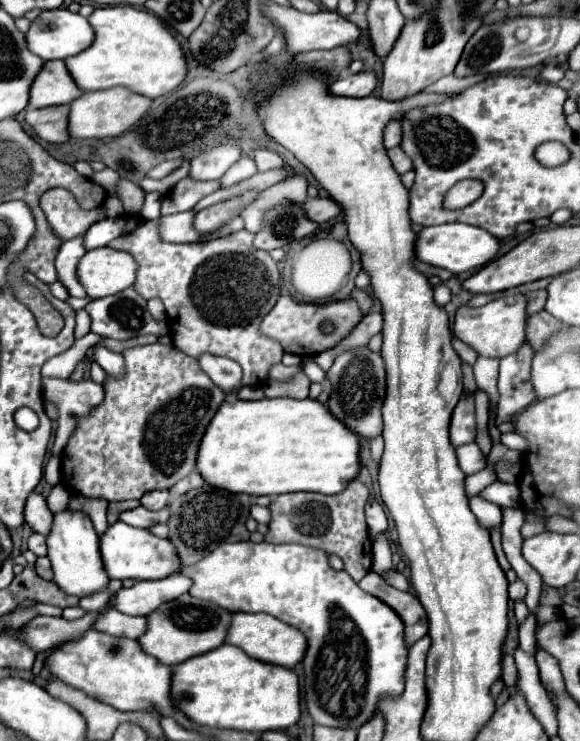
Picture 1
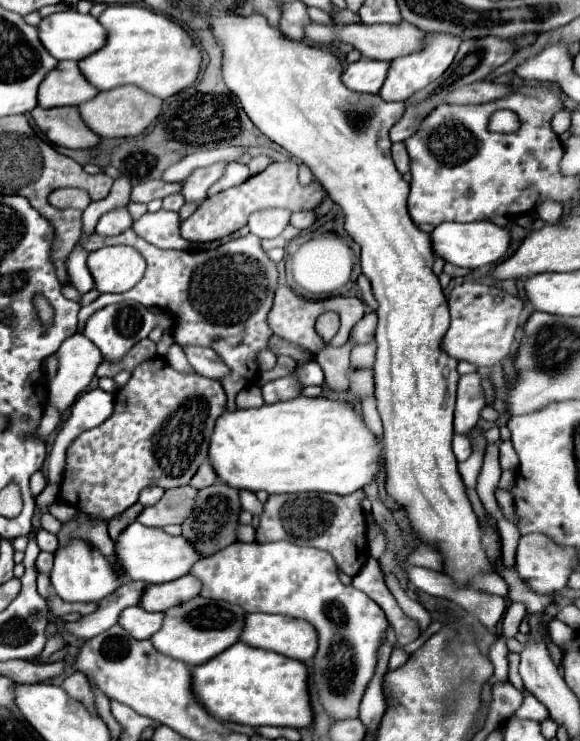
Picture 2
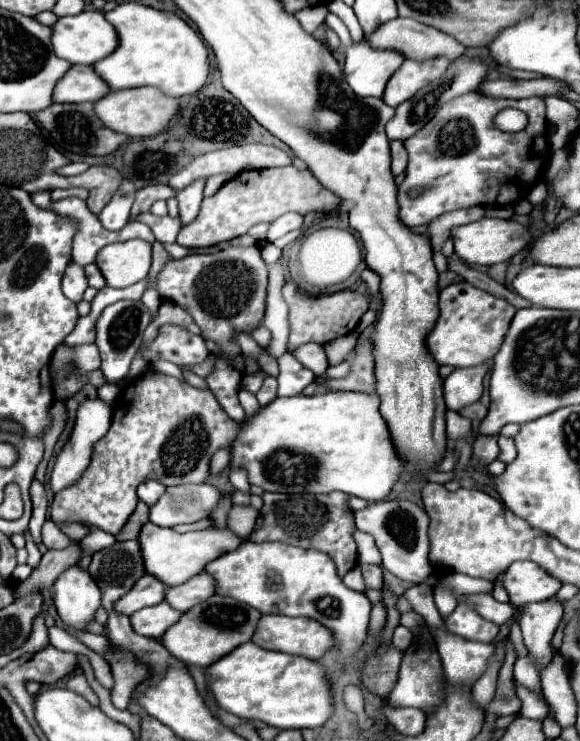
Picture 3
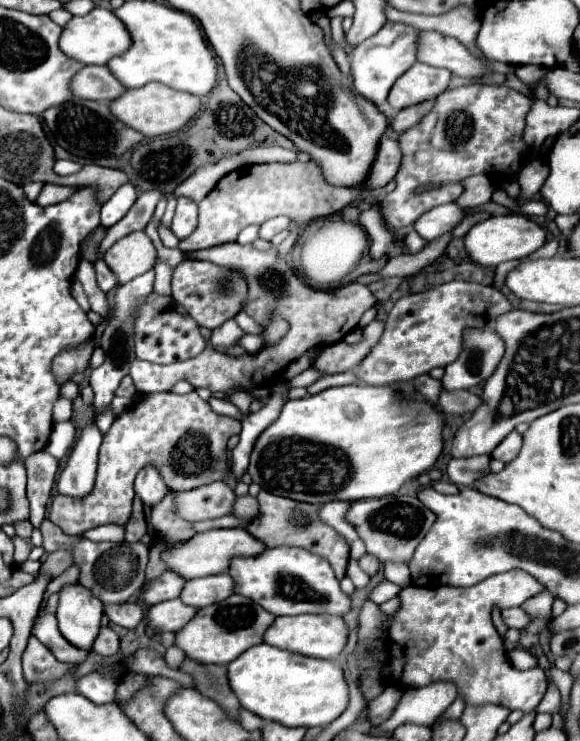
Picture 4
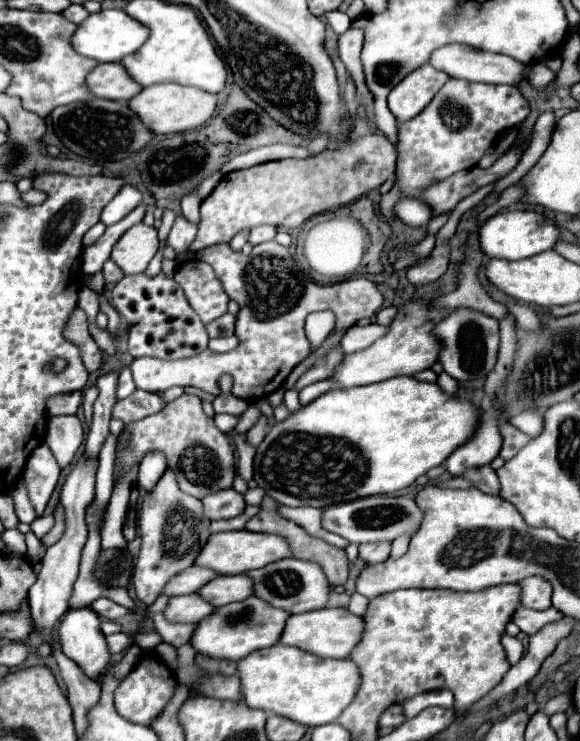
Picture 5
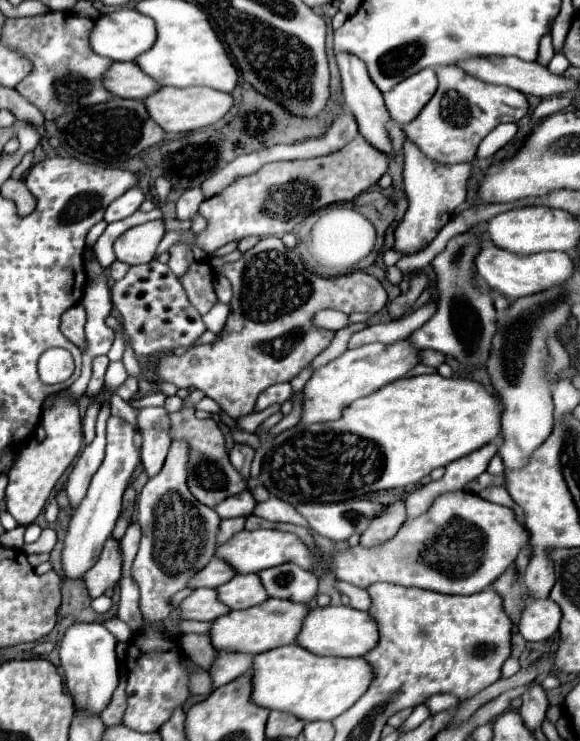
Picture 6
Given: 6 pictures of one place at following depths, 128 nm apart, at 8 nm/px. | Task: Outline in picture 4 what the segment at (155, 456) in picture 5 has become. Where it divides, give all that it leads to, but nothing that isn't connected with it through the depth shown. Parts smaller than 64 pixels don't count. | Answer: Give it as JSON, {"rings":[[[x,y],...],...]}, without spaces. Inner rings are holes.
{"rings":[[[144,466],[134,480],[134,490],[142,498],[144,504],[154,506],[164,498],[164,494],[168,492],[168,486],[164,484],[164,480],[156,468]]]}

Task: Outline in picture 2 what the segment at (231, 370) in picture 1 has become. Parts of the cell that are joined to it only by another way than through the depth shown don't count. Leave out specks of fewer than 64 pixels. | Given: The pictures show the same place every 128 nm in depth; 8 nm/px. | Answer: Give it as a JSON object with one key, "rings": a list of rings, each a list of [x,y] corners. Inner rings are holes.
{"rings":[[[182,346],[188,362],[192,364],[192,368],[206,378],[212,380],[220,380],[228,374],[228,368],[224,366],[224,362],[220,360],[220,356],[216,356],[216,352],[212,352],[212,348],[204,348],[204,346]]]}

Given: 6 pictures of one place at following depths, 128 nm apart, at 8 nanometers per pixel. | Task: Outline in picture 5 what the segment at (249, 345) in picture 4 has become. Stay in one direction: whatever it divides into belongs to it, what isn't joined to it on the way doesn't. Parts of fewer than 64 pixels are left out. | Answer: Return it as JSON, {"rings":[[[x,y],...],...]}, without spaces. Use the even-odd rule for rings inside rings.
{"rings":[[[228,336],[228,338],[212,338],[210,340],[210,350],[214,352],[228,352],[232,348],[238,346],[238,338],[236,336]]]}

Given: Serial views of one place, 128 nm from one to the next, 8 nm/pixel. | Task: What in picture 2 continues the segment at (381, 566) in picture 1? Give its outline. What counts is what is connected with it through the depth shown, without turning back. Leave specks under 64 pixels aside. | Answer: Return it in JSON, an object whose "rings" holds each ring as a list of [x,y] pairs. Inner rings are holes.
{"rings":[[[386,576],[386,584],[388,584],[390,592],[394,594],[394,598],[396,598],[398,606],[404,610],[404,614],[406,614],[406,616],[410,616],[410,618],[420,626],[420,632],[424,632],[424,630],[430,626],[430,622],[432,622],[432,618],[430,618],[428,610],[426,610],[422,604],[418,604],[418,602],[414,602],[414,600],[410,600],[410,598],[406,596],[406,592],[398,586],[398,582],[396,582],[396,578],[394,578],[394,576]]]}

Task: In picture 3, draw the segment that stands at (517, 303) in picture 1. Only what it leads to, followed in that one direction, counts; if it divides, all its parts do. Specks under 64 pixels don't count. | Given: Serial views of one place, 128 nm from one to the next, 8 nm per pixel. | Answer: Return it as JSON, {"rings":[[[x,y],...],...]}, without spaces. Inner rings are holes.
{"rings":[[[456,282],[438,292],[438,320],[432,332],[426,336],[426,348],[432,358],[444,366],[464,368],[476,366],[486,360],[492,360],[508,332],[508,324],[516,314],[516,308],[502,298],[496,298],[480,288],[474,288],[468,282]]]}

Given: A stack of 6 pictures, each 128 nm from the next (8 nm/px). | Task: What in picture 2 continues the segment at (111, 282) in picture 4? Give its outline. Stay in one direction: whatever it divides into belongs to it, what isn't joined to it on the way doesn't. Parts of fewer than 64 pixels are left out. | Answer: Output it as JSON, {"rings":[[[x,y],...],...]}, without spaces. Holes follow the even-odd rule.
{"rings":[[[76,246],[76,248],[74,248],[74,252],[70,254],[68,262],[66,262],[70,282],[72,282],[72,284],[74,284],[74,288],[76,288],[76,290],[80,290],[82,294],[94,288],[92,274],[88,272],[88,266],[86,266],[86,256],[88,256],[88,254]]]}

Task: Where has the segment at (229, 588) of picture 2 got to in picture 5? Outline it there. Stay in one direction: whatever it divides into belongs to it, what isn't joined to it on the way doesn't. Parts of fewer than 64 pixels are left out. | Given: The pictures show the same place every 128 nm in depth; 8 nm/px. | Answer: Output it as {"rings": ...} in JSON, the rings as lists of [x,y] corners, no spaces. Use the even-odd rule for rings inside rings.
{"rings":[[[298,558],[278,560],[278,562],[264,566],[264,568],[248,572],[248,576],[254,580],[254,590],[256,590],[258,598],[266,600],[268,604],[272,604],[276,608],[284,608],[290,614],[320,610],[328,602],[330,584],[328,584],[324,572],[320,570],[320,566],[312,564],[312,562],[304,562]]]}

